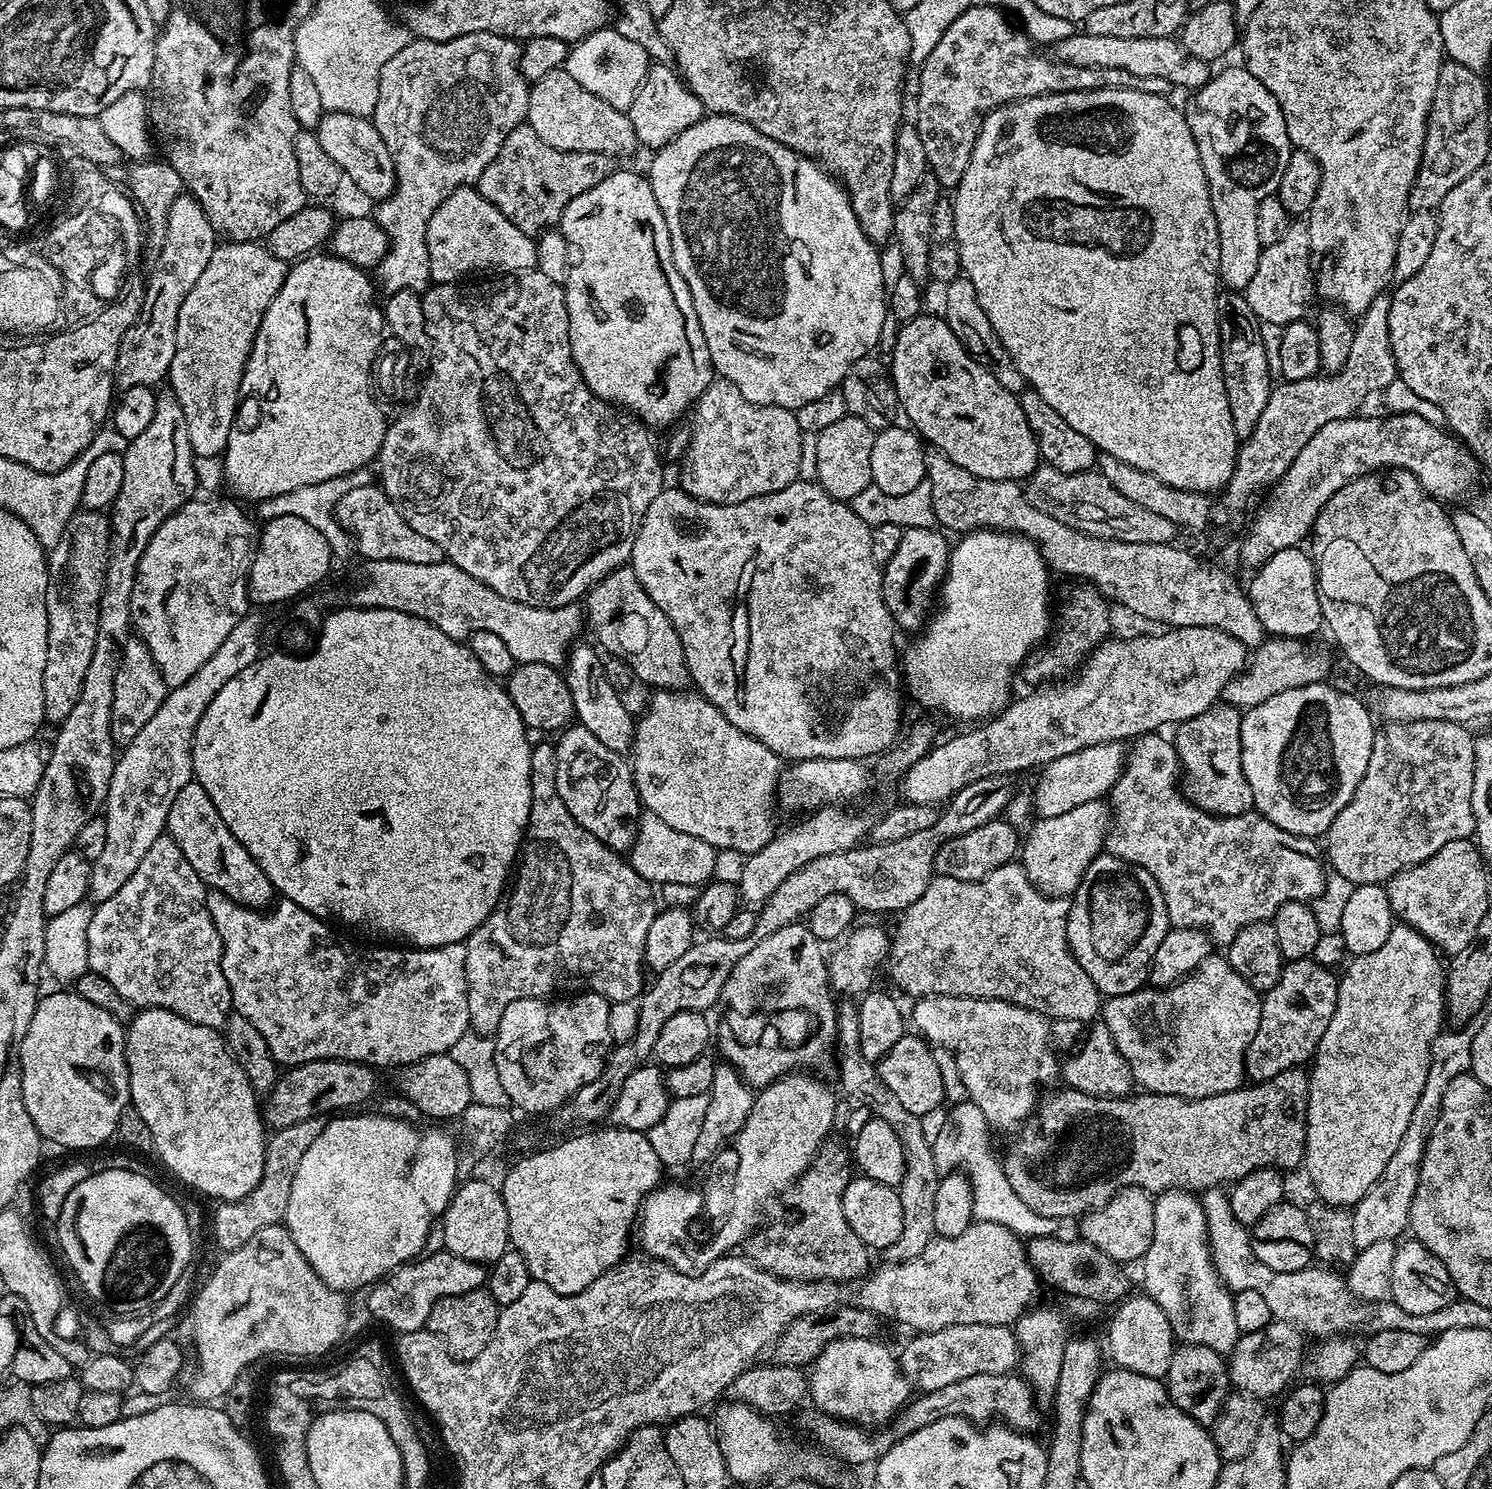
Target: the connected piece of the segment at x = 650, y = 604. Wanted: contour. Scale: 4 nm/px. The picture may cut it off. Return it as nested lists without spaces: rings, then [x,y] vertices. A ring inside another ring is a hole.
[[[631,566],[616,568],[607,576],[602,578],[590,591],[586,593],[586,624],[596,635],[595,643],[599,645],[605,653],[617,656],[620,660],[625,660],[632,667],[632,672],[644,684],[649,684],[649,689],[663,690],[665,692],[683,692],[689,687],[690,677],[686,666],[686,654],[682,650],[682,642],[666,614],[658,610],[654,598],[646,594],[642,582],[634,574]]]

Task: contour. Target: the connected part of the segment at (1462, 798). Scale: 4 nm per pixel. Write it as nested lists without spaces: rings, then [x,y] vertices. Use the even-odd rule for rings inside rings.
[[[1394,721],[1377,727],[1370,766],[1366,766],[1358,790],[1338,810],[1326,833],[1326,860],[1333,873],[1354,885],[1384,884],[1404,868],[1438,854],[1446,842],[1466,840],[1475,833],[1474,810],[1470,806],[1470,790],[1474,790],[1474,736],[1467,730],[1464,724],[1448,721]]]

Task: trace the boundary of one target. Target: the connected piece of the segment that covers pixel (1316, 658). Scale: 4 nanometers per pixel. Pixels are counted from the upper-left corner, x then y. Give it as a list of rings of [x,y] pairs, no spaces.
[[[1271,637],[1265,639],[1249,657],[1244,671],[1240,672],[1224,688],[1221,701],[1247,710],[1260,705],[1283,690],[1312,685],[1325,681],[1330,670],[1329,658],[1318,648],[1312,648],[1303,639]]]

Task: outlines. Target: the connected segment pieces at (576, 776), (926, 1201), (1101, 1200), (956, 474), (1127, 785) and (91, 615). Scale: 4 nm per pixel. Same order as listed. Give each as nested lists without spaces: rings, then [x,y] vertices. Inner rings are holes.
[[[569,726],[559,733],[558,739],[554,744],[558,794],[578,823],[590,826],[594,838],[615,852],[627,853],[636,840],[636,826],[642,812],[629,761],[621,753],[610,750],[610,746],[602,746],[586,726]]]
[[[851,999],[839,1001],[836,1014],[835,1043],[838,1045],[838,1052],[840,1048],[840,1084],[850,1099],[865,1104],[875,1119],[887,1122],[893,1128],[894,1134],[898,1134],[898,1142],[902,1142],[902,1158],[906,1158],[906,1170],[898,1186],[902,1198],[902,1234],[898,1234],[898,1239],[882,1252],[887,1263],[901,1264],[910,1258],[918,1258],[918,1254],[922,1254],[922,1250],[926,1250],[926,1246],[930,1246],[936,1236],[934,1198],[938,1195],[941,1173],[935,1168],[932,1144],[926,1142],[925,1135],[922,1134],[920,1117],[910,1114],[910,1110],[906,1110],[902,1102],[894,1098],[890,1086],[882,1082],[879,1067],[873,1061],[862,1058],[862,1046],[858,1038],[858,1007],[848,1000]]]
[[[1297,1066],[1286,1070],[1282,1074],[1278,1074],[1272,1080],[1261,1080],[1253,1083],[1251,1086],[1241,1086],[1229,1092],[1214,1094],[1213,1096],[1198,1098],[1197,1100],[1187,1100],[1181,1096],[1159,1096],[1157,1092],[1150,1091],[1140,1094],[1144,1096],[1132,1094],[1127,1098],[1091,1096],[1082,1090],[1074,1090],[1073,1088],[1064,1086],[1059,1090],[1049,1091],[1047,1093],[1049,1096],[1046,1097],[1045,1095],[1043,1097],[1034,1115],[1023,1127],[1022,1133],[1024,1132],[1024,1136],[1022,1136],[1022,1142],[1028,1148],[1027,1167],[1024,1164],[1005,1163],[1003,1165],[1005,1176],[1018,1198],[1022,1198],[1023,1202],[1026,1202],[1026,1205],[1034,1210],[1035,1213],[1063,1221],[1066,1216],[1080,1218],[1089,1212],[1093,1212],[1095,1208],[1106,1206],[1106,1202],[1110,1202],[1110,1198],[1114,1198],[1117,1192],[1120,1192],[1124,1188],[1145,1188],[1149,1194],[1159,1194],[1161,1192],[1168,1192],[1172,1188],[1181,1188],[1184,1192],[1203,1194],[1209,1190],[1216,1190],[1224,1186],[1220,1184],[1231,1186],[1246,1174],[1250,1174],[1259,1168],[1274,1168],[1277,1170],[1285,1170],[1284,1168],[1299,1169],[1304,1163],[1304,1147],[1306,1146],[1308,1077],[1309,1073],[1303,1067]]]
[[[935,450],[925,451],[924,461],[926,482],[934,498],[934,514],[941,529],[955,534],[995,530],[1024,536],[1040,549],[1053,573],[1065,572],[1068,576],[1076,576],[1072,578],[1096,585],[1105,598],[1112,602],[1117,600],[1126,611],[1141,616],[1144,622],[1150,622],[1153,616],[1164,616],[1168,588],[1172,588],[1172,584],[1164,584],[1164,556],[1172,560],[1168,544],[1107,540],[1102,536],[1091,536],[1089,532],[1079,532],[1070,526],[1062,526],[1058,518],[1050,518],[1050,514],[1042,514],[1042,510],[1030,506],[1017,481],[978,478],[970,474],[970,470],[962,470],[958,462],[950,462],[946,454]]]
[[[1159,731],[1145,732],[1143,736],[1135,737],[1134,743],[1131,745],[1130,751],[1127,753],[1124,762],[1124,772],[1118,778],[1118,782],[1113,786],[1110,793],[1110,820],[1111,824],[1106,837],[1106,848],[1113,856],[1117,856],[1119,860],[1127,860],[1130,864],[1137,864],[1139,867],[1144,867],[1150,875],[1153,876],[1158,888],[1162,892],[1162,898],[1165,899],[1166,910],[1168,911],[1168,918],[1171,927],[1174,928],[1200,928],[1203,932],[1207,932],[1208,937],[1212,939],[1213,945],[1226,946],[1230,942],[1234,942],[1236,935],[1246,926],[1257,924],[1263,920],[1271,921],[1272,917],[1276,915],[1278,906],[1282,906],[1291,900],[1303,900],[1311,902],[1316,896],[1323,894],[1325,878],[1308,878],[1304,880],[1302,874],[1310,874],[1310,872],[1272,872],[1278,870],[1278,856],[1286,856],[1286,862],[1294,862],[1296,856],[1292,856],[1294,852],[1288,850],[1284,846],[1286,842],[1286,830],[1282,830],[1278,826],[1274,826],[1274,822],[1270,822],[1266,817],[1260,815],[1259,812],[1253,810],[1250,812],[1243,812],[1240,816],[1214,816],[1210,812],[1204,812],[1198,805],[1192,803],[1183,791],[1178,787],[1178,777],[1181,775],[1182,769],[1180,766],[1180,759],[1176,753],[1176,745],[1171,739],[1168,740]]]
[[[100,510],[72,513],[62,538],[47,553],[48,585],[46,618],[48,649],[46,671],[42,674],[42,698],[45,719],[61,724],[70,714],[82,690],[82,678],[94,658],[94,637],[98,634],[98,606],[104,589],[104,571],[108,565],[110,520]]]

